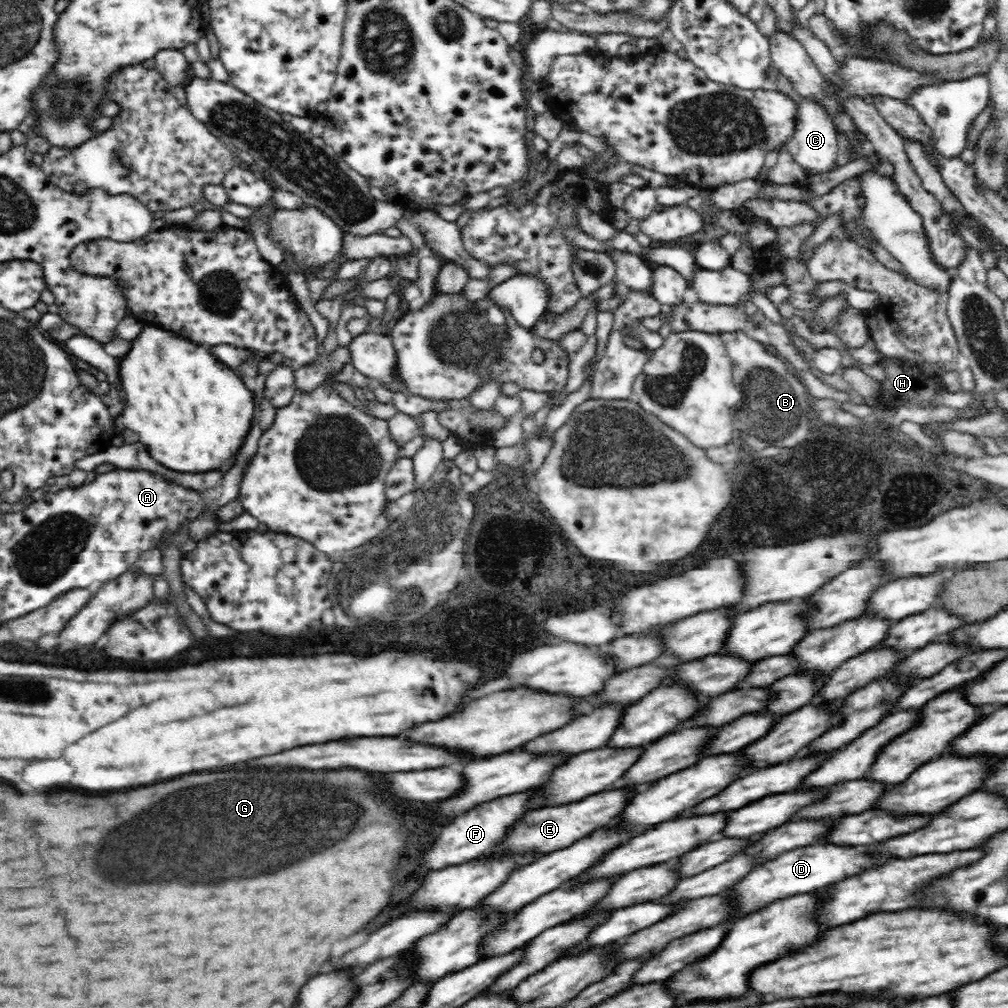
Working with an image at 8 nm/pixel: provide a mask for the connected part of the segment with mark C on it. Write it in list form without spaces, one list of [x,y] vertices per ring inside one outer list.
[[[802,98],[798,100],[796,118],[797,127],[792,138],[784,144],[784,150],[788,151],[803,168],[816,170],[818,174],[832,172],[837,160],[838,134],[830,114],[827,114],[825,108],[819,106],[818,102]]]

